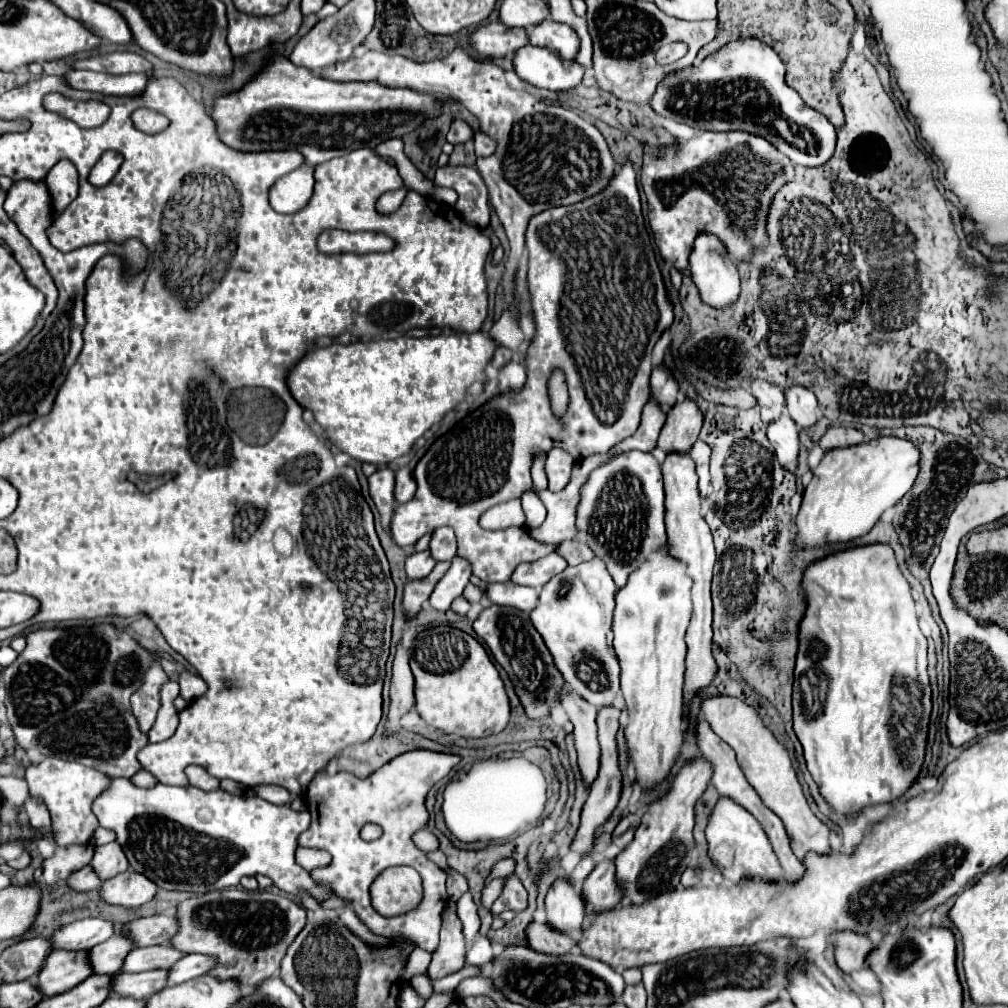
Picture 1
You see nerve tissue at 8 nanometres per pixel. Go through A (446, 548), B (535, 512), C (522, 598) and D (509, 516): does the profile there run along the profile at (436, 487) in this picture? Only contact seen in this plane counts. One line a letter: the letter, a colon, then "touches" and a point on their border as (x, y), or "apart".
A: touches (454, 533)
B: touches (540, 501)
C: touches (498, 582)
D: touches (500, 528)

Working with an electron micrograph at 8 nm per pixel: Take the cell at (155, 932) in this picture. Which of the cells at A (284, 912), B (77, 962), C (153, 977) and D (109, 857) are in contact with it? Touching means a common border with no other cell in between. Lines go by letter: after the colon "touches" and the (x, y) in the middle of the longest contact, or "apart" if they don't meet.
A: touches (174, 932)
B: apart
C: apart
D: apart

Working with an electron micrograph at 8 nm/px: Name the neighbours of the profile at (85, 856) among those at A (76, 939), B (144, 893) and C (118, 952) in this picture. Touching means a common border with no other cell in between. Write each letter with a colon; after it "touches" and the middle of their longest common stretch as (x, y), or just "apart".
A: apart
B: apart
C: apart

